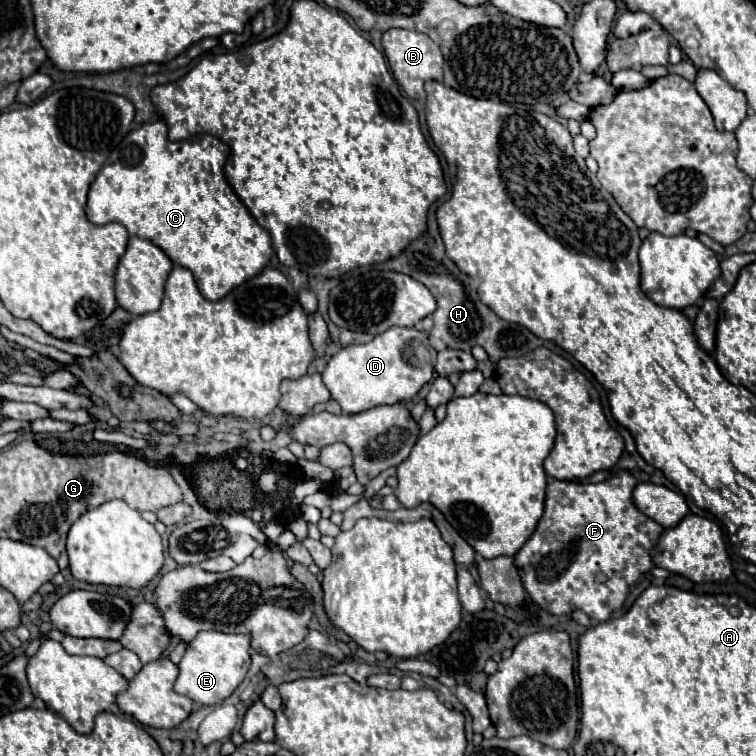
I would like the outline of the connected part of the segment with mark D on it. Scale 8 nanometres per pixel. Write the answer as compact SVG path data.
M393 326L375 336L369 344L343 346L331 356L321 376L343 414L359 414L381 404L409 402L421 386L433 378L435 356L437 352L431 348L425 334L415 328Z

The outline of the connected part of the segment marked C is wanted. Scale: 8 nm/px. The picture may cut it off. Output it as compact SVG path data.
M163 120L159 122L153 122L153 124L145 124L133 132L127 134L127 138L123 138L123 142L109 154L105 166L101 168L101 172L97 174L97 178L93 180L91 188L89 188L89 196L87 196L87 206L85 206L85 212L87 212L87 218L93 222L93 224L109 224L109 222L119 222L127 228L129 236L139 236L139 238L145 238L149 242L153 242L155 246L159 246L169 258L173 264L177 266L183 266L187 270L191 270L195 282L197 282L197 288L199 292L211 300L211 302L217 302L221 300L223 296L227 296L233 288L237 288L239 284L247 282L249 278L257 276L271 260L273 256L273 248L271 248L271 236L251 218L251 214L247 212L247 208L243 206L243 202L239 200L239 196L233 192L233 188L227 184L225 180L225 174L223 174L223 166L225 166L225 160L229 156L229 146L225 142L221 142L219 138L211 136L211 134L197 134L189 140L179 140L179 142L169 142L167 138L167 126Z

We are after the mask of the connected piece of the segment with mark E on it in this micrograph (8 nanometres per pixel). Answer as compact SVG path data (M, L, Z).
M199 632L193 642L187 644L185 656L179 662L179 676L173 690L199 704L219 704L229 698L243 682L249 664L249 634L223 634L223 632Z

